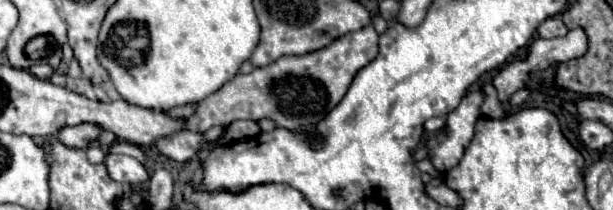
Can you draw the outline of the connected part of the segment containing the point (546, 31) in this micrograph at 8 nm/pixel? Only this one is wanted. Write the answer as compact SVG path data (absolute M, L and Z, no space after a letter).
M551 17L551 19L545 19L541 25L539 25L539 35L543 37L543 39L555 39L555 37L563 37L563 35L567 35L567 27L565 27L565 23L561 21L561 17Z

